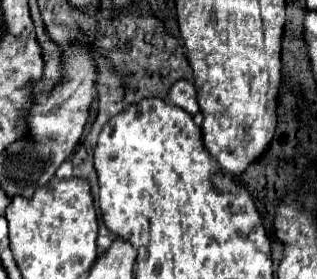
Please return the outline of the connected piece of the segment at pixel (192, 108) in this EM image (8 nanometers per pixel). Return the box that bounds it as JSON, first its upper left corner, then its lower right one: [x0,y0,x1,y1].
[169,81,199,115]

